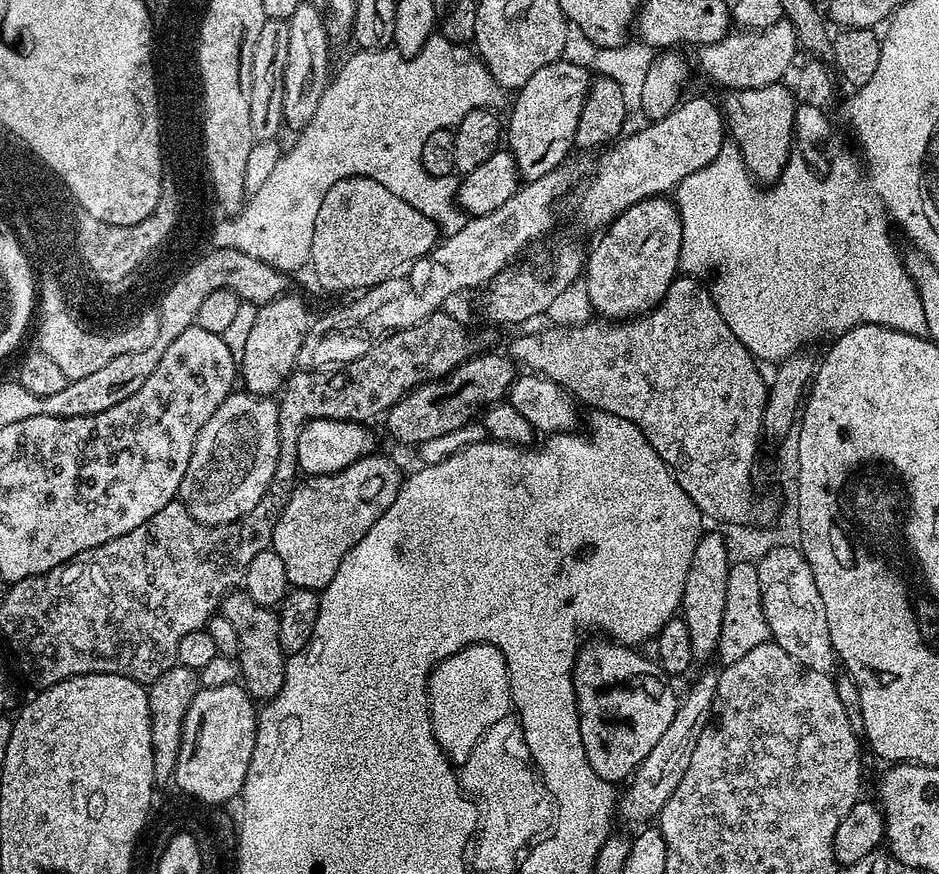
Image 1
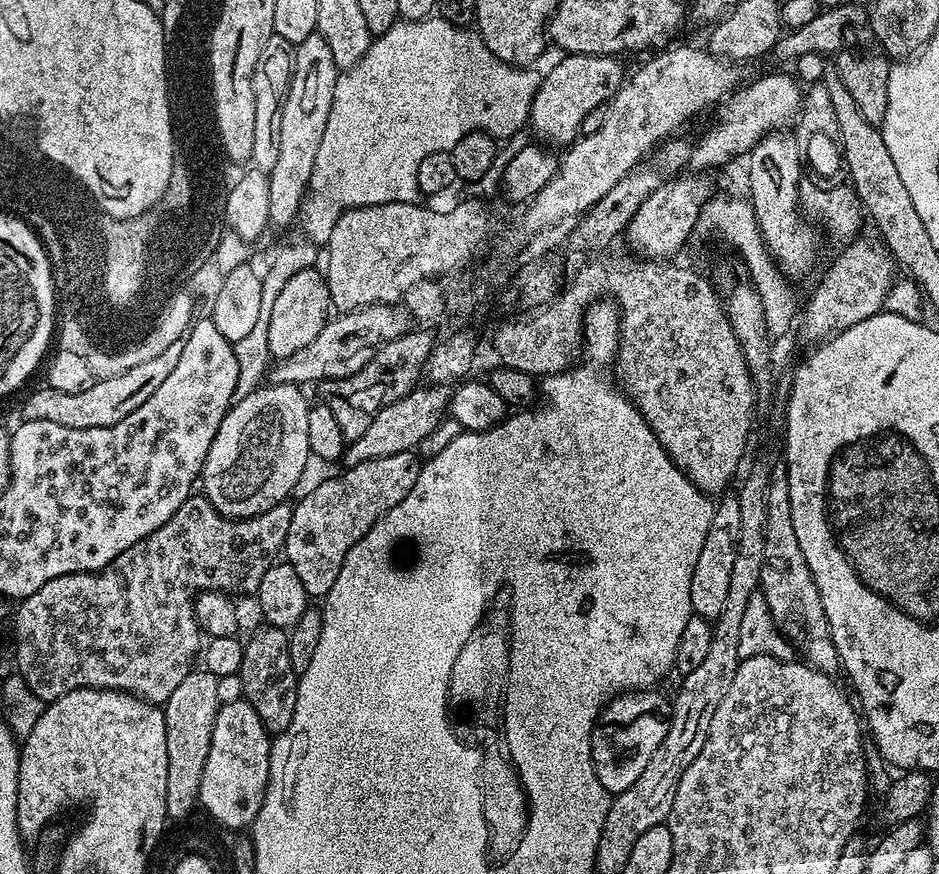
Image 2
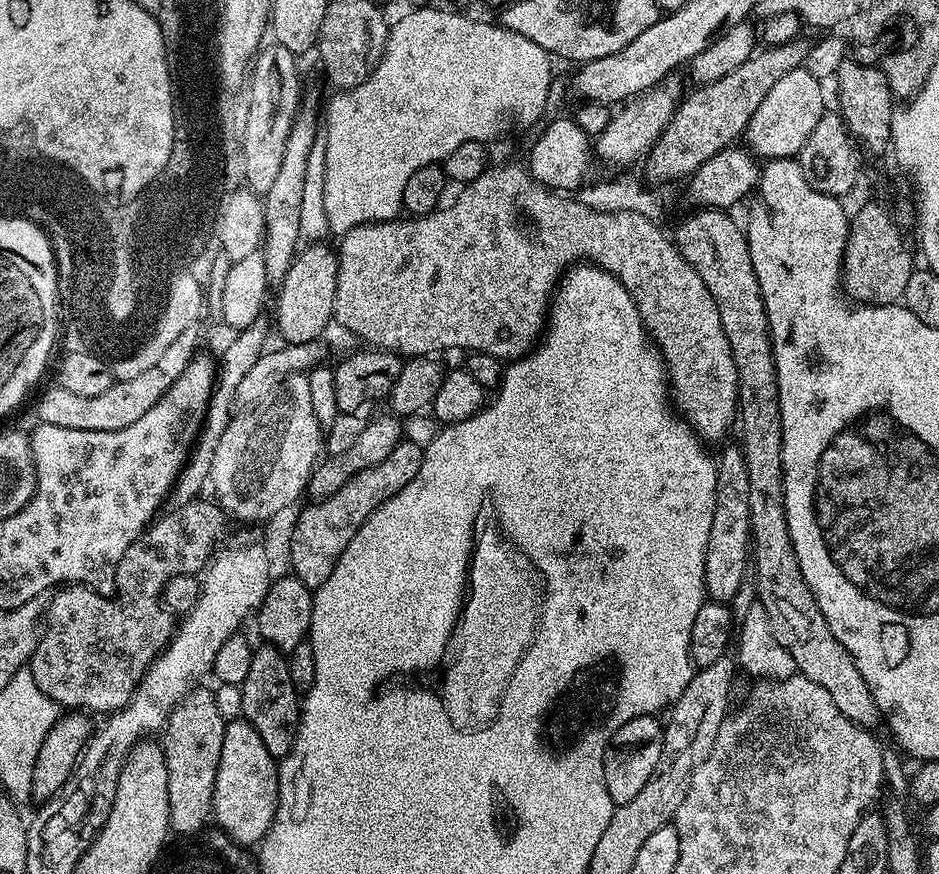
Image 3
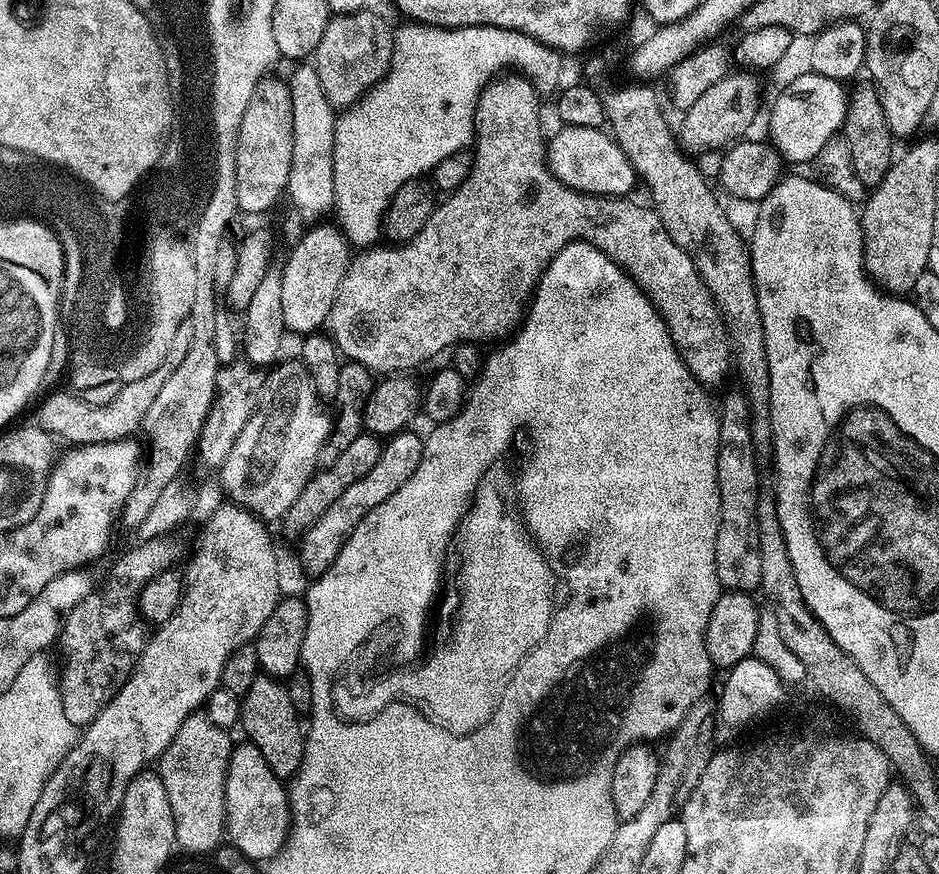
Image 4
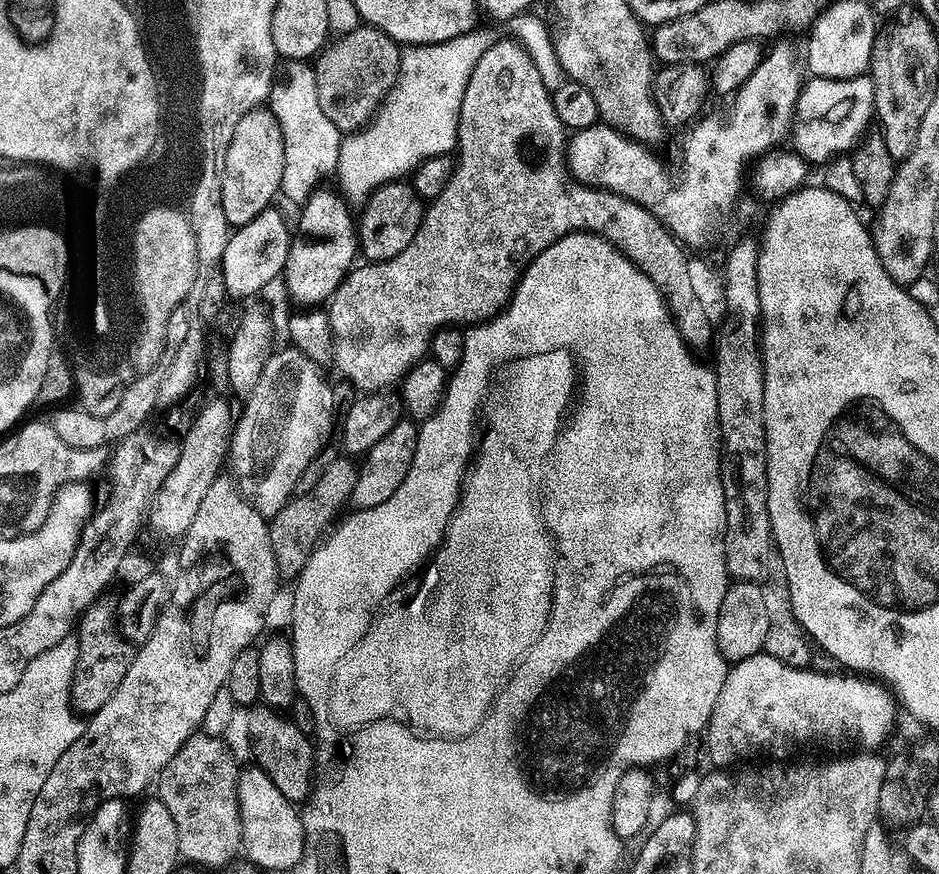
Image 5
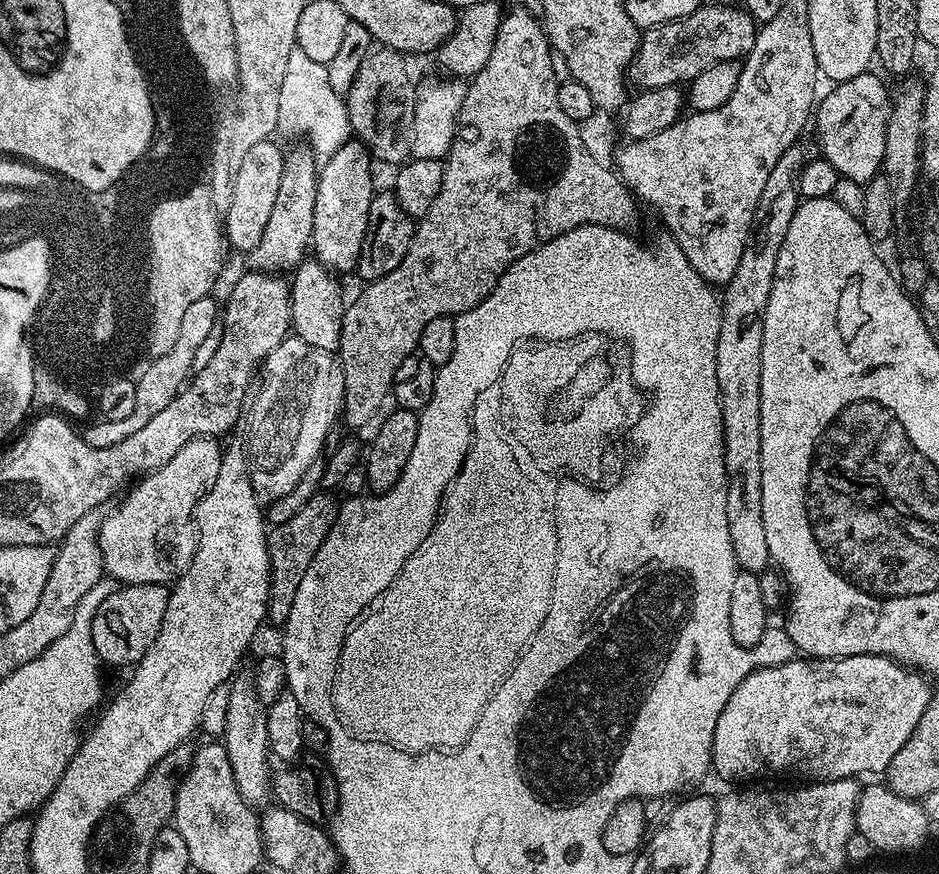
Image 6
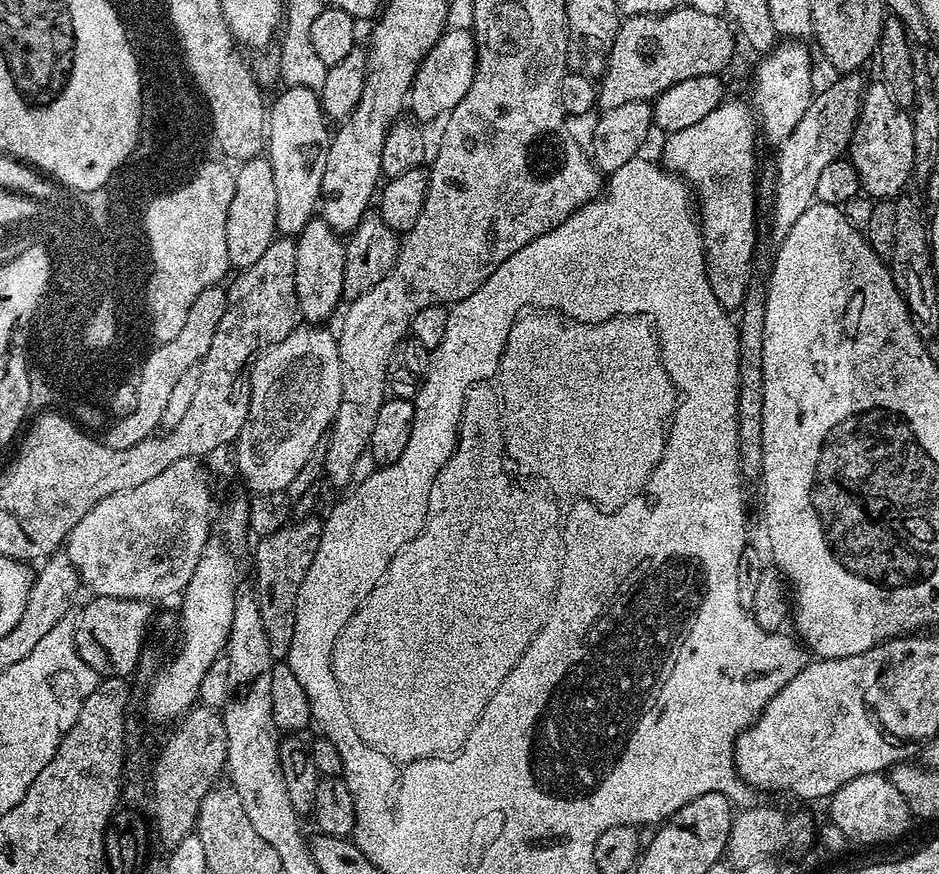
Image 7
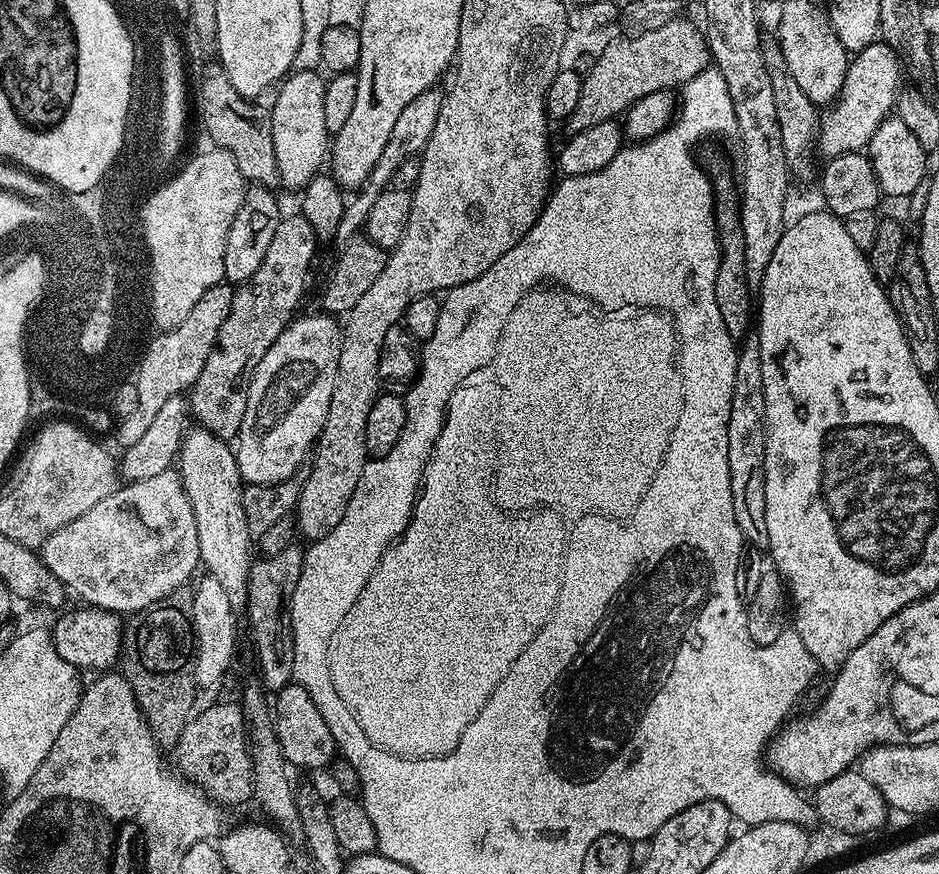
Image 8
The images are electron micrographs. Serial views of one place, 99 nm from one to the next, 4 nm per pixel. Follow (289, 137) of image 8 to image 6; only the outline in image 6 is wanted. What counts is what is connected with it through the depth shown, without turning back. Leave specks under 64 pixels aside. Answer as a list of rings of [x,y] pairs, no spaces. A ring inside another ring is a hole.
[[[296,142],[292,149],[284,152],[284,169],[282,170],[282,183],[278,186],[278,195],[266,222],[266,230],[262,233],[262,242],[254,246],[252,252],[247,253],[251,267],[257,272],[271,272],[284,274],[295,269],[301,260],[309,255],[314,230],[314,202],[316,201],[316,177],[318,175],[318,159],[312,153],[312,149],[304,142]]]

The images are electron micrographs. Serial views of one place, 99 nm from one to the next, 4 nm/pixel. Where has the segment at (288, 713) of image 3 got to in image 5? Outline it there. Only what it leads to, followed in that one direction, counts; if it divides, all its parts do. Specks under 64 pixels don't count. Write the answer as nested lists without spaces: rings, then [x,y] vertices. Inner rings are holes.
[[[256,706],[248,713],[248,736],[252,739],[255,767],[261,768],[288,800],[307,801],[312,795],[316,774],[316,749],[310,736],[308,741],[307,734],[294,721],[282,720],[275,708]]]

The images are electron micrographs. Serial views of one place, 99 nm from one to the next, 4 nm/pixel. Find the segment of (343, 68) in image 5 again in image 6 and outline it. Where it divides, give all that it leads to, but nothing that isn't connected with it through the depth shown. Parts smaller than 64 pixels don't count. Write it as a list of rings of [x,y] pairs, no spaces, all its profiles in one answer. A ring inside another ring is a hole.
[[[377,47],[358,66],[358,76],[354,78],[354,86],[346,93],[346,103],[349,114],[349,122],[352,131],[358,137],[361,144],[377,161],[391,166],[399,166],[409,159],[404,152],[404,136],[396,136],[396,132],[388,132],[392,124],[372,124],[372,116],[376,116],[376,104],[388,96],[388,104],[392,100],[404,100],[404,92],[408,92],[408,83],[413,80],[404,80],[404,73],[410,70],[410,64],[405,57],[392,48]]]

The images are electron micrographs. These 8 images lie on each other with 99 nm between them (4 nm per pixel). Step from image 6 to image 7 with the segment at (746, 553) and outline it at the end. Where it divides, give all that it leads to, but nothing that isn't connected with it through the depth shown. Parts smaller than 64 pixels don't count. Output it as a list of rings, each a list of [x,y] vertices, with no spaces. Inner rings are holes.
[[[844,74],[841,80],[833,82],[829,88],[815,93],[806,106],[806,114],[798,121],[798,126],[790,130],[786,139],[779,141],[776,152],[776,191],[772,194],[772,229],[768,236],[773,245],[780,245],[786,238],[790,226],[798,222],[799,216],[806,214],[806,210],[816,200],[818,177],[830,162],[841,159],[848,151],[848,144],[852,141],[852,132],[856,128],[856,121],[860,119],[862,111],[862,93],[866,87],[865,81],[860,81],[859,75]]]

